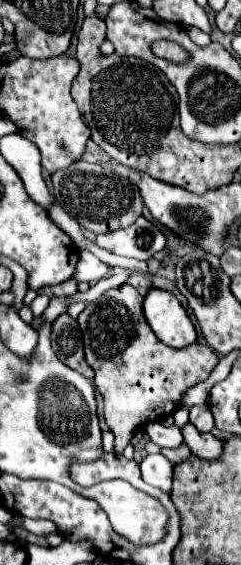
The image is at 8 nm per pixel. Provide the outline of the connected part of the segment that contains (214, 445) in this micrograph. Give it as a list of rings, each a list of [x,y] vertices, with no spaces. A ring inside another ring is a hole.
[[[186,423],[182,427],[184,443],[190,447],[190,451],[202,459],[218,459],[222,453],[222,441],[216,439],[212,433],[198,431],[192,423]]]

